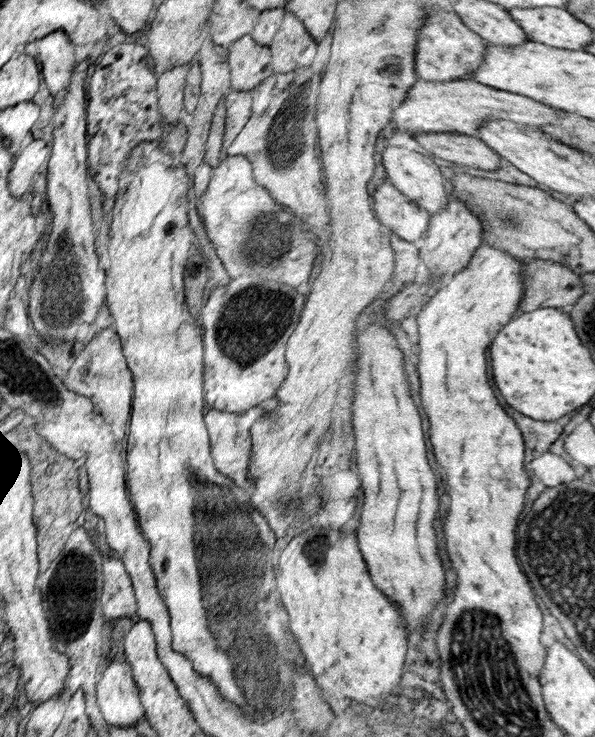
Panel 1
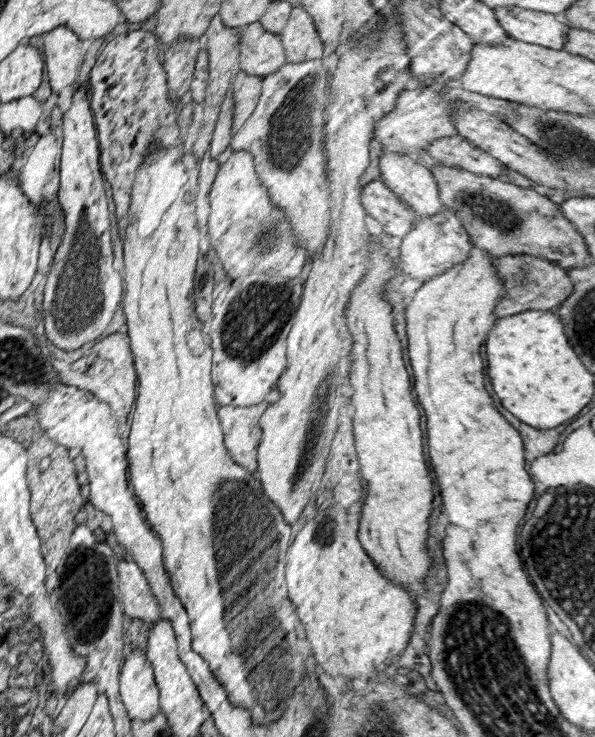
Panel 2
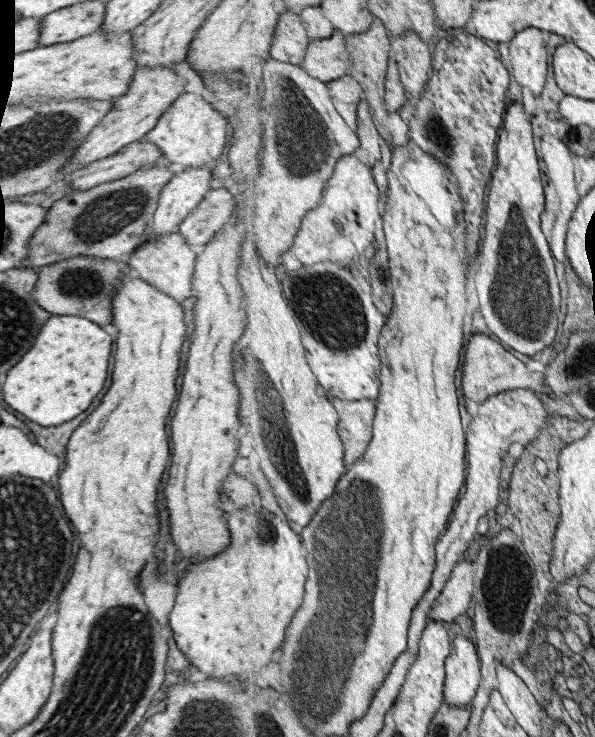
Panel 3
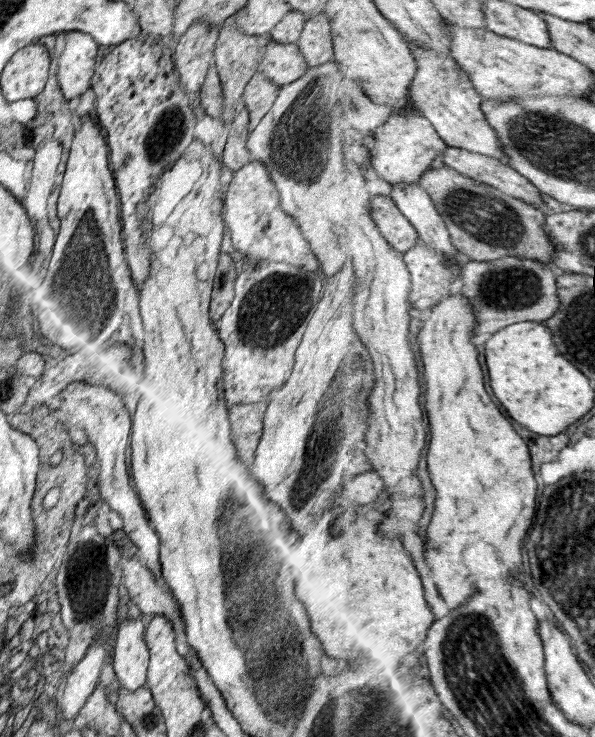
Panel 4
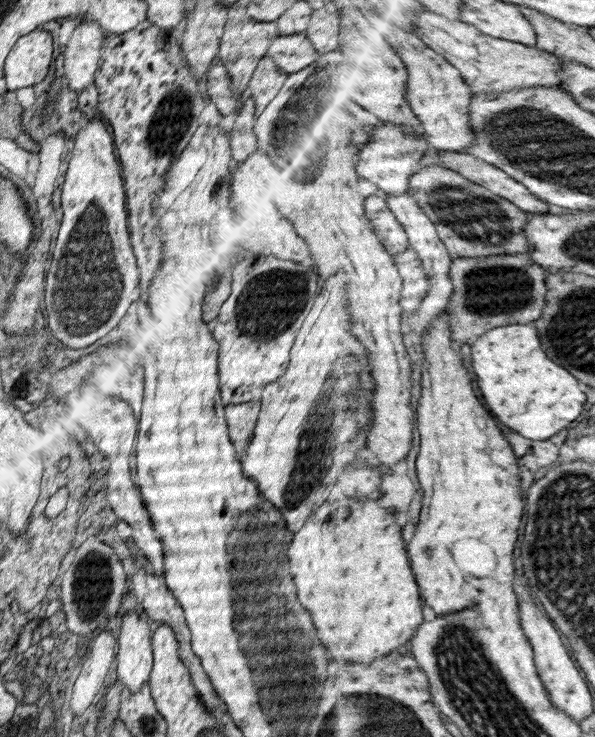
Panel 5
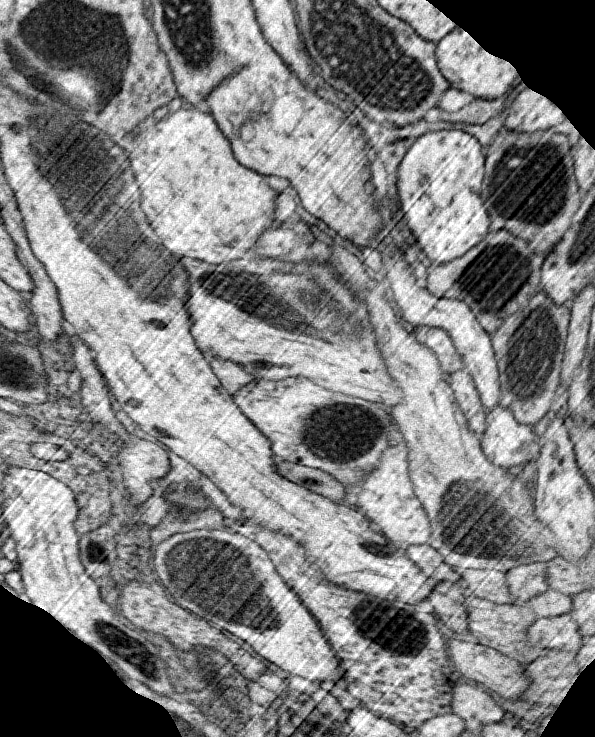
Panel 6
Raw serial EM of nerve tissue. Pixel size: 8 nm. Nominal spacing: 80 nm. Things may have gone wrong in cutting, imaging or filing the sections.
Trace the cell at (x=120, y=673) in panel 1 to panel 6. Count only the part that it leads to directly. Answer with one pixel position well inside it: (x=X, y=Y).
(x=6, y=308)

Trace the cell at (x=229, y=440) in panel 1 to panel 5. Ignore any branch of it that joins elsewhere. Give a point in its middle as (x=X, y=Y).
(x=239, y=419)

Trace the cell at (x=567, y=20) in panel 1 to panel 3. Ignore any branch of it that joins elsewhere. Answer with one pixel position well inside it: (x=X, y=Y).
(x=66, y=25)

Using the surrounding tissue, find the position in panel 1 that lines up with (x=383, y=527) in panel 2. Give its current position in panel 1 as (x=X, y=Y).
(x=380, y=535)

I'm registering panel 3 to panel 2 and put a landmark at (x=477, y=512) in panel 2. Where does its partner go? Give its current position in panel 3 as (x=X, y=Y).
(x=112, y=512)

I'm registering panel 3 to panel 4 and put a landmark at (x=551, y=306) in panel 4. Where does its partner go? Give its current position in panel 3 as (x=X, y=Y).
(x=47, y=301)

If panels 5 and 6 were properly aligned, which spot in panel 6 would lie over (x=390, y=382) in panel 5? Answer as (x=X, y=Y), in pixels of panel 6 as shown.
(x=358, y=291)

